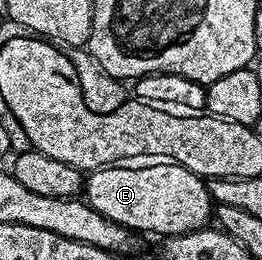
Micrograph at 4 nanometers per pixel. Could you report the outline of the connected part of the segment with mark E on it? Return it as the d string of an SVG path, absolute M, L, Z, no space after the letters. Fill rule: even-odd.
M142 163L132 169L119 165L95 169L85 178L84 200L93 209L100 211L100 215L128 227L131 231L137 231L139 234L162 233L163 238L196 231L203 228L209 222L206 220L211 220L212 217L212 202L207 182L182 165L173 163Z

